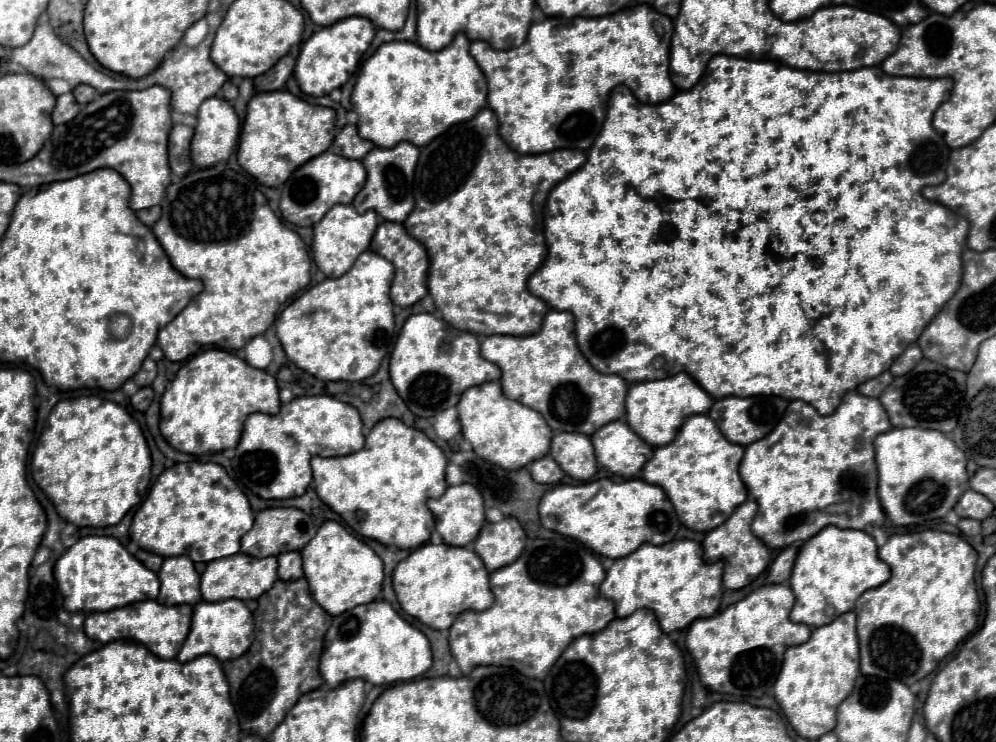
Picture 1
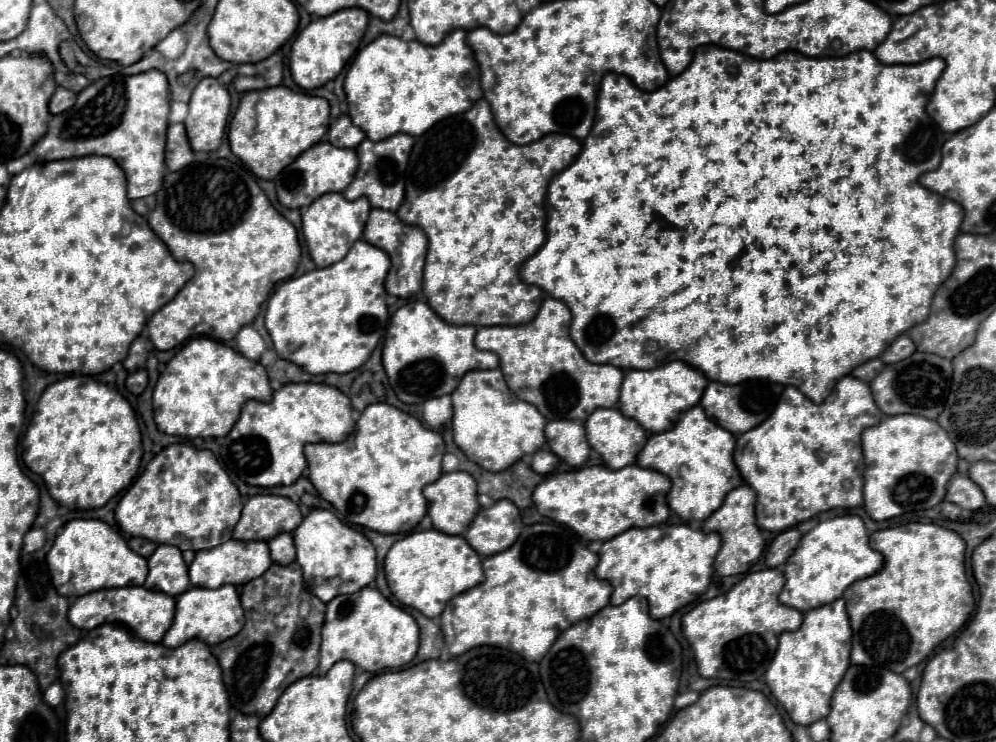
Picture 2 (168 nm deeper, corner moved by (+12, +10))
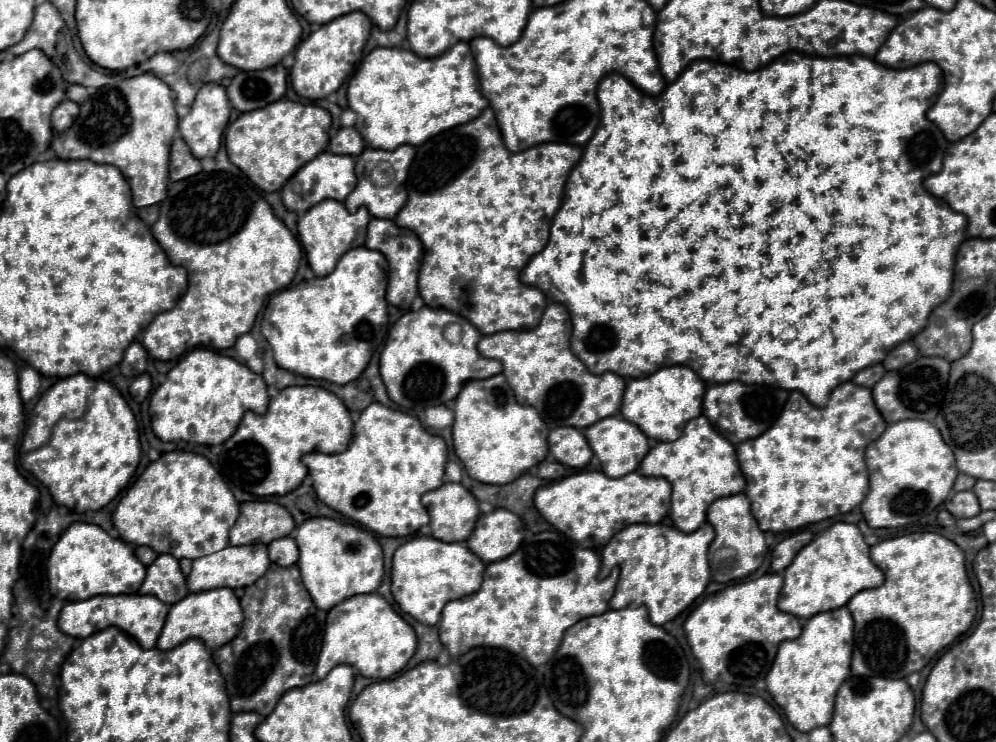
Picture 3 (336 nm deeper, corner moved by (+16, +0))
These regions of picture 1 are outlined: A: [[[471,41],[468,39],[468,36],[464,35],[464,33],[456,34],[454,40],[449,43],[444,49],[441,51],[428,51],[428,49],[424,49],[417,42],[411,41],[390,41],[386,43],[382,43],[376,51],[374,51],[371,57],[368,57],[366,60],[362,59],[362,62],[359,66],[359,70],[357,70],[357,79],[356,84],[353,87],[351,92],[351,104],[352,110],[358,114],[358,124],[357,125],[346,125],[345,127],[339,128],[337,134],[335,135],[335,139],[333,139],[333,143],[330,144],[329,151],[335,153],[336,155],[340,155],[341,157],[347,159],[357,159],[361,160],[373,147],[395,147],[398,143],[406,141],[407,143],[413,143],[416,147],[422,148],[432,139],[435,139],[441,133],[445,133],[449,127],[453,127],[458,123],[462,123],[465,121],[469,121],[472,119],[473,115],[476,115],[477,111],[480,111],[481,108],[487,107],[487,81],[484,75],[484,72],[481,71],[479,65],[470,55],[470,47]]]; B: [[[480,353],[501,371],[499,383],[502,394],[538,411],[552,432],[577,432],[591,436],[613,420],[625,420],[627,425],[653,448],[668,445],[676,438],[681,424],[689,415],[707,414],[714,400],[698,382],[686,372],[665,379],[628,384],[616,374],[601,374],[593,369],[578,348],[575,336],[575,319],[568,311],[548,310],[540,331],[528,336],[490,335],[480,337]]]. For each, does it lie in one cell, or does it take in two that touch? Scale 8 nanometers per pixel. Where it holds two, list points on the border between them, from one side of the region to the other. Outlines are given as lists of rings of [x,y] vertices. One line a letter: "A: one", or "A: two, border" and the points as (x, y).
A: two, border (357, 125), (357, 134), (362, 138), (370, 140), (375, 145)
B: two, border (630, 385), (624, 395), (625, 419)

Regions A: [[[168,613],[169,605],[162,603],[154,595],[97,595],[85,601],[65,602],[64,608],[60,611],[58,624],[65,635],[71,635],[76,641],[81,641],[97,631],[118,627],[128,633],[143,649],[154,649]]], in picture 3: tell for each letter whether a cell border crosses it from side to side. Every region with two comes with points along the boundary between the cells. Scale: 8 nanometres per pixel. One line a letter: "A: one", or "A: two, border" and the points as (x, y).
A: one

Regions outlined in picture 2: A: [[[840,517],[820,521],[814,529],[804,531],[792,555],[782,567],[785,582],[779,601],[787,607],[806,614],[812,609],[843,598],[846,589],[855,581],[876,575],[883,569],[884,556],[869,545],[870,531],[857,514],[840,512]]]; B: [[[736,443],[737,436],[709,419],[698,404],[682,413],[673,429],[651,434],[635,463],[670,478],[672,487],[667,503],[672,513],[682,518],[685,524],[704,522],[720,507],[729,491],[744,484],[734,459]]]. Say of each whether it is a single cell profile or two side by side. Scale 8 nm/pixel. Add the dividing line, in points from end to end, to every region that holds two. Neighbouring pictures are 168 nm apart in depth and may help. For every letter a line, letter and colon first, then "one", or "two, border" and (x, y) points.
A: one
B: one

